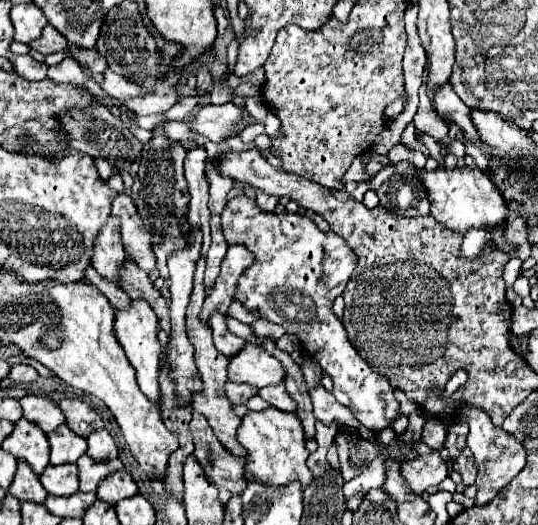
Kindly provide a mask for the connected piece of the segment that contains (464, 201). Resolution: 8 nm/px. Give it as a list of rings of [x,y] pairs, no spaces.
[[[438,166],[436,170],[428,172],[424,168],[416,174],[430,200],[430,214],[434,220],[440,220],[446,228],[452,228],[454,232],[466,234],[468,228],[486,228],[488,224],[500,224],[508,216],[508,208],[504,204],[504,198],[500,196],[498,188],[490,182],[490,178],[478,168],[478,166],[456,166],[452,170],[446,170],[444,166]]]

